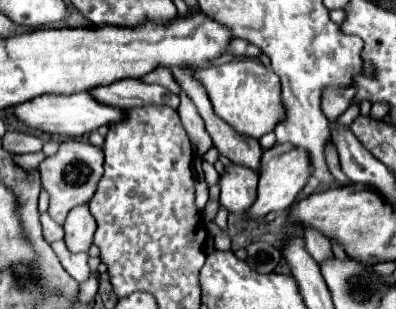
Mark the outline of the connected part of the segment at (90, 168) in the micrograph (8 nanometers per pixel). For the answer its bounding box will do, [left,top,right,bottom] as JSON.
[39,140,103,224]

